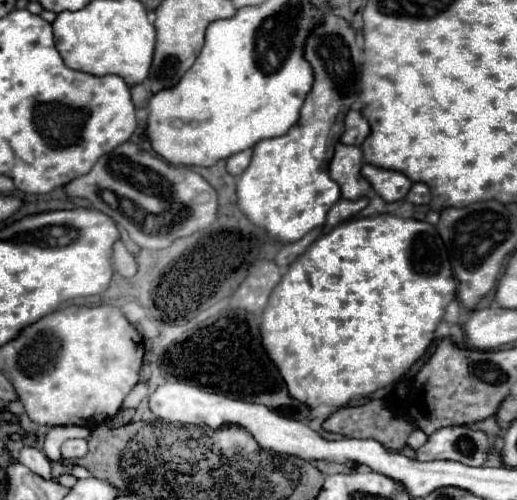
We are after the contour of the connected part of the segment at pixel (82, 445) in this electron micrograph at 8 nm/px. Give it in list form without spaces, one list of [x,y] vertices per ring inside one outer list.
[[[82,438],[76,440],[66,440],[62,444],[62,458],[82,458],[88,450],[88,442]]]

